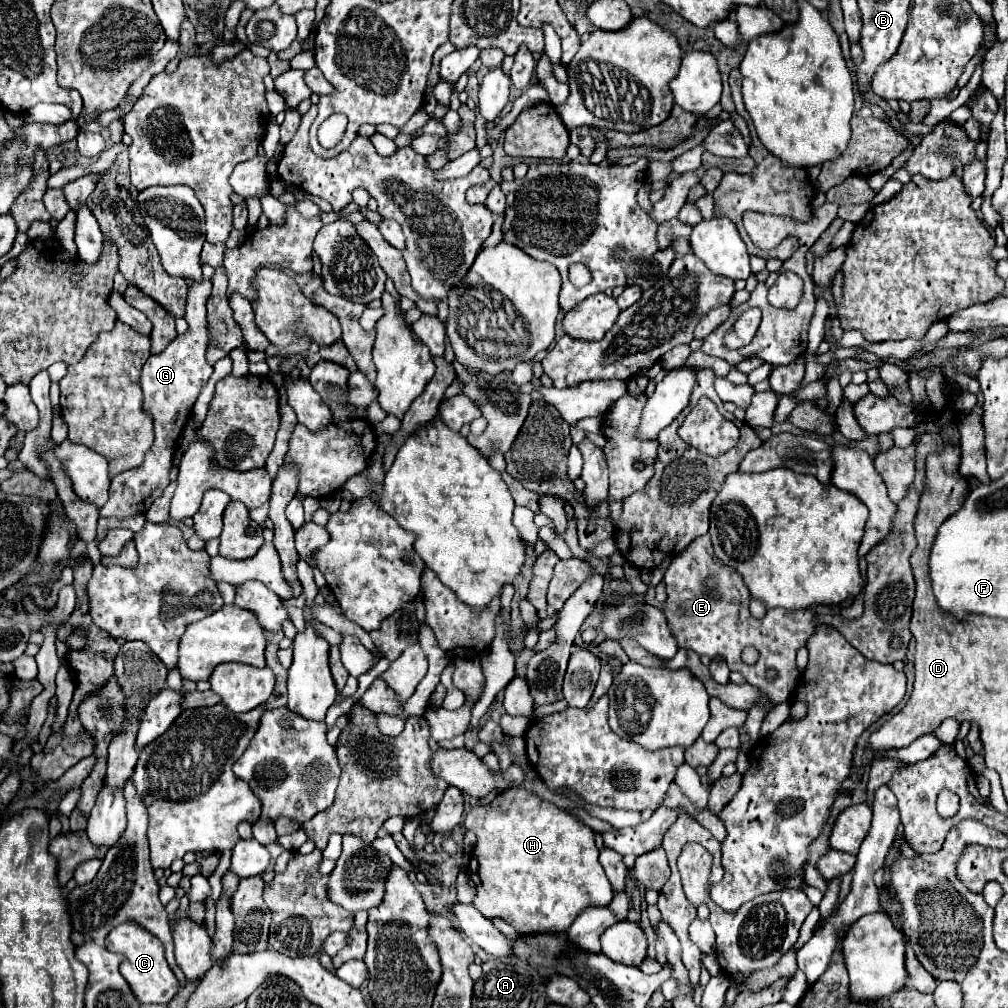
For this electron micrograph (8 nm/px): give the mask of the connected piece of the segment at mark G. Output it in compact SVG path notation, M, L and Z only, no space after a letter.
M209 279L195 281L189 287L187 313L185 313L185 321L189 325L187 333L177 335L167 345L165 351L151 355L141 369L141 387L143 387L143 395L145 395L143 407L153 417L155 441L153 441L153 447L147 451L145 461L139 467L123 471L121 475L115 475L111 479L109 501L105 503L105 507L99 509L101 517L127 519L127 517L141 515L153 505L153 501L157 497L161 497L161 493L169 485L175 439L179 439L181 431L185 429L189 415L191 415L191 409L193 409L193 403L197 401L197 395L201 393L203 385L209 381L209 377L213 373L213 367L205 359L205 347L209 343L207 321L205 321L207 307L205 305L207 305L209 295L211 295L211 281Z

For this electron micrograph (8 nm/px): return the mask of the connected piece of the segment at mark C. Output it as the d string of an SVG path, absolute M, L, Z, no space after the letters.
M121 923L121 927L115 927L107 935L105 947L123 955L119 971L141 1003L169 1003L175 997L179 983L171 967L167 965L163 945L155 935L149 935L149 931L141 931L141 927L137 927L135 923Z

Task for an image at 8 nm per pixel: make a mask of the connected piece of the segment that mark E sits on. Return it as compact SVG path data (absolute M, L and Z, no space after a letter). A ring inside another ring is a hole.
M709 535L697 537L677 559L671 559L663 581L667 585L665 615L679 647L711 659L723 657L731 671L739 671L753 687L769 695L773 707L789 699L799 679L795 653L815 631L813 611L773 609L763 619L753 619L749 613L749 589L741 583L741 575L737 575L733 567L721 563L721 559L713 555ZM745 647L755 647L759 651L755 665L745 665L741 661ZM771 669L777 673L775 679L767 679L767 671Z

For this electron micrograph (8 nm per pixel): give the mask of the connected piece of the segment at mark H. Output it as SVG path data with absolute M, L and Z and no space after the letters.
M513 787L499 793L489 805L473 807L467 813L467 829L477 835L477 843L467 865L467 875L477 885L473 905L485 917L503 917L519 933L563 933L575 917L589 905L609 905L613 887L605 879L599 863L599 849L595 845L595 831L579 821L569 811L559 809L555 803L543 801L523 787Z

